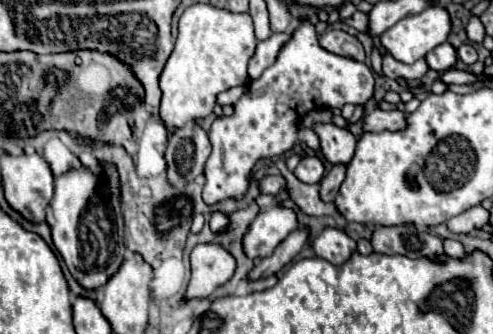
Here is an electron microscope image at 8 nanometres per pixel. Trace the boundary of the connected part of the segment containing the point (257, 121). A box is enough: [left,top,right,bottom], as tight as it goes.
[203,21,373,205]

